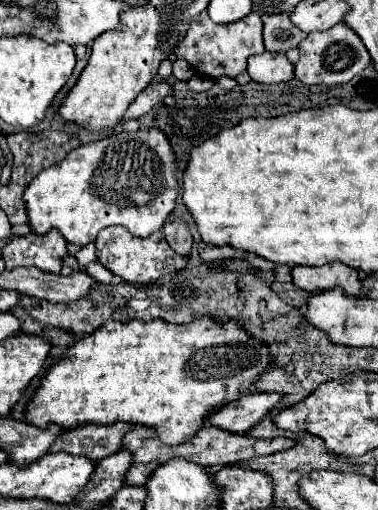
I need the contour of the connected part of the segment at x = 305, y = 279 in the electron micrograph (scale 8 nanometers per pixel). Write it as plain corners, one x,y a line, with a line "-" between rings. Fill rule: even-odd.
342,262
318,266
318,268
294,266
292,282
306,292
322,292
322,290
330,290
330,288
342,288
342,290
346,290
346,294
352,294
352,296
360,296
360,288
362,288
358,270
354,270

